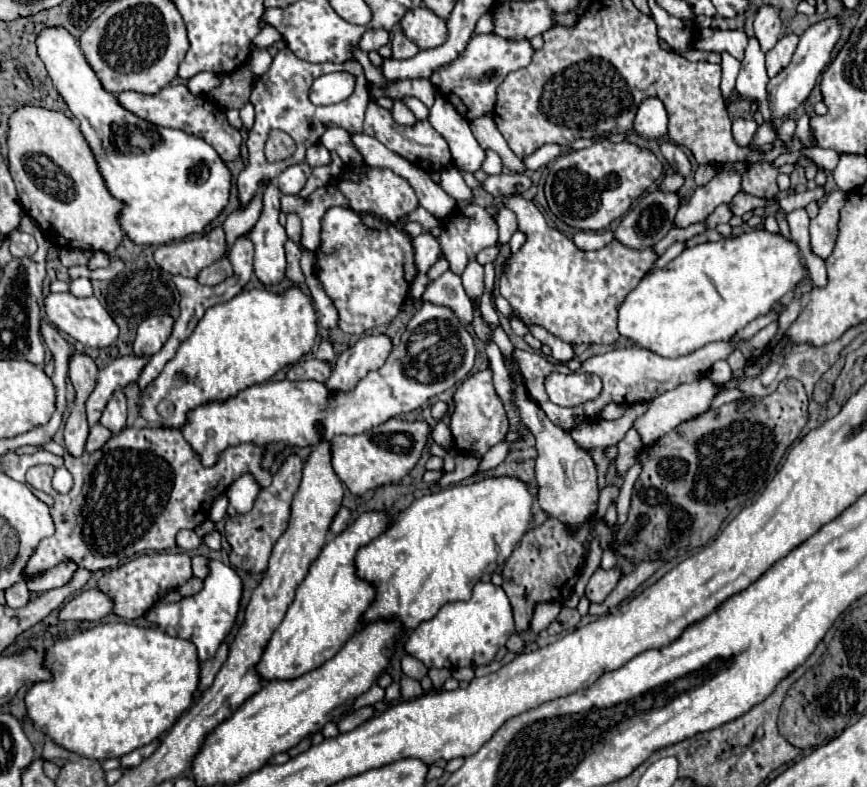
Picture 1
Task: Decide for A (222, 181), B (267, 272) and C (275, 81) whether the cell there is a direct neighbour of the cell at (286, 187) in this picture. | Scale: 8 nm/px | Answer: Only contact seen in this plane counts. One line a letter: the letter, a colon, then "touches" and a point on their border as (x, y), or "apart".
A: apart
B: touches (278, 188)
C: touches (288, 166)

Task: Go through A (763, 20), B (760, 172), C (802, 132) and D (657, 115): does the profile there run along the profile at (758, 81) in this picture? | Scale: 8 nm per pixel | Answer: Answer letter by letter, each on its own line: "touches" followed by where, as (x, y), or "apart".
A: touches (758, 42)
B: apart
C: apart
D: apart

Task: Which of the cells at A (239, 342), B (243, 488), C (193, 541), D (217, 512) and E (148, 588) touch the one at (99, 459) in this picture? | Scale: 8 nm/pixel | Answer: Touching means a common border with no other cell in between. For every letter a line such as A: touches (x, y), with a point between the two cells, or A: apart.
A: touches (167, 427)
B: touches (242, 475)
C: touches (178, 532)
D: touches (212, 503)
E: touches (137, 556)

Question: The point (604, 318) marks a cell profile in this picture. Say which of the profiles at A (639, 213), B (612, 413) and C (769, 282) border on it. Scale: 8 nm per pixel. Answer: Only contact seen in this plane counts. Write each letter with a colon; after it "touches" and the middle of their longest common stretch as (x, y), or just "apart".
A: touches (630, 246)
B: apart
C: touches (624, 298)

